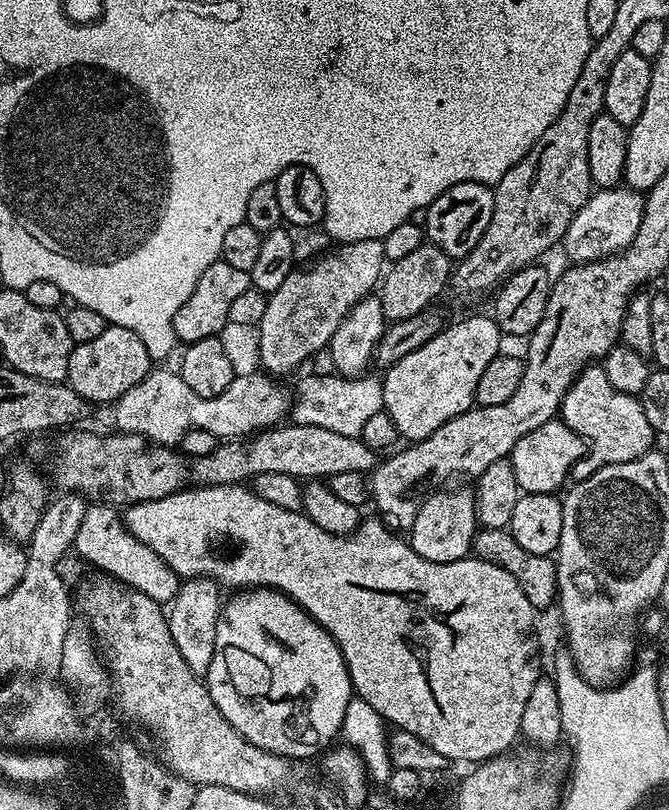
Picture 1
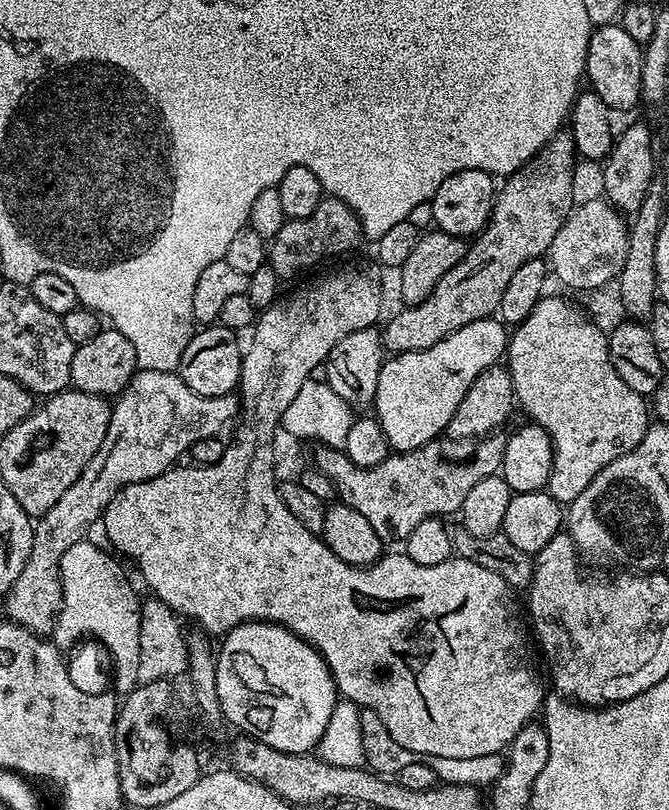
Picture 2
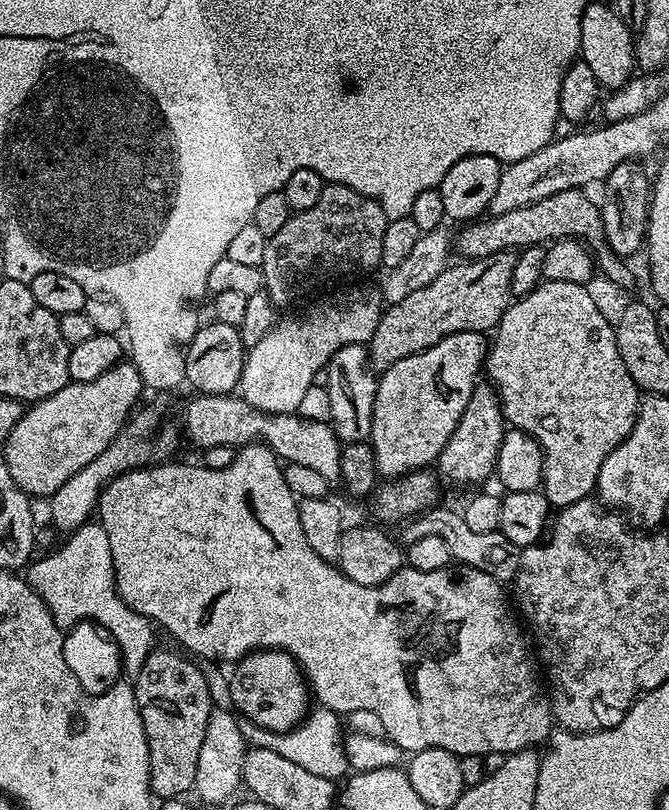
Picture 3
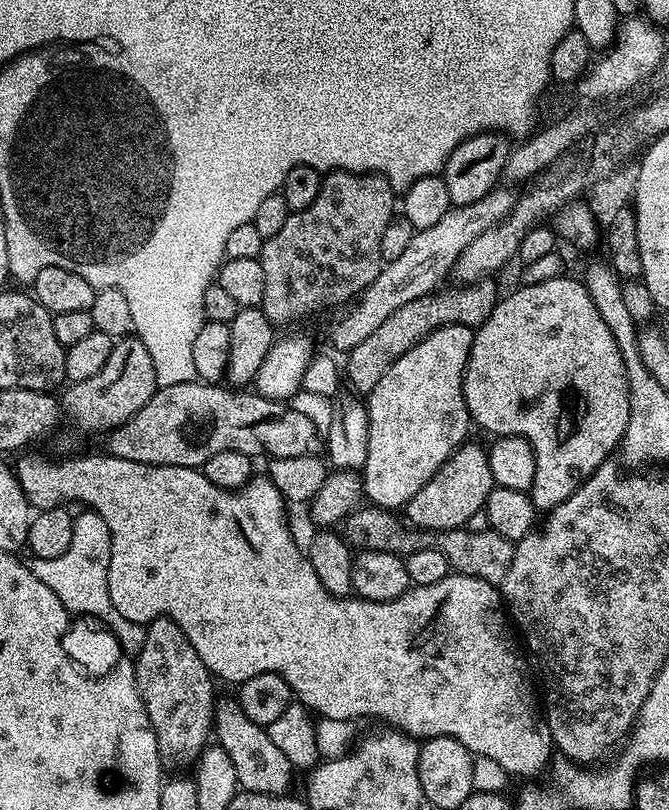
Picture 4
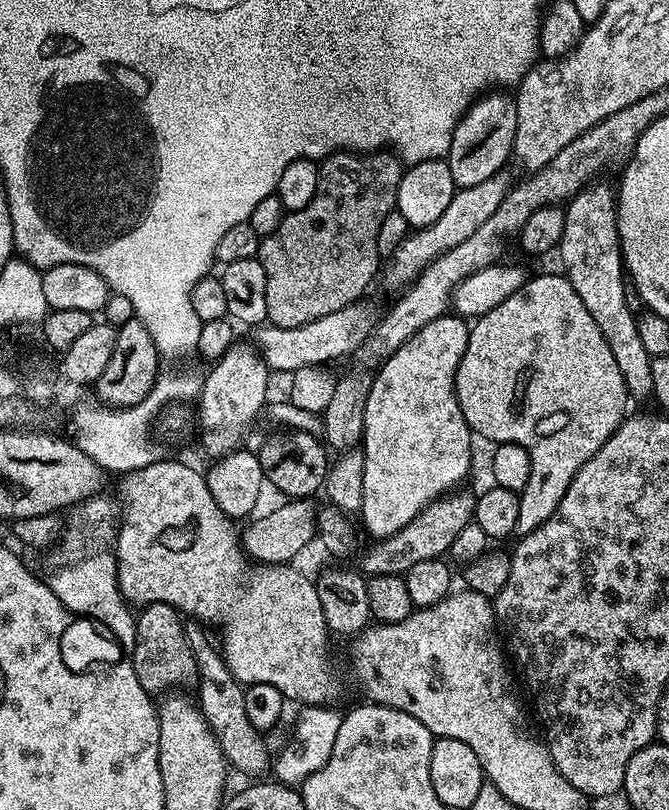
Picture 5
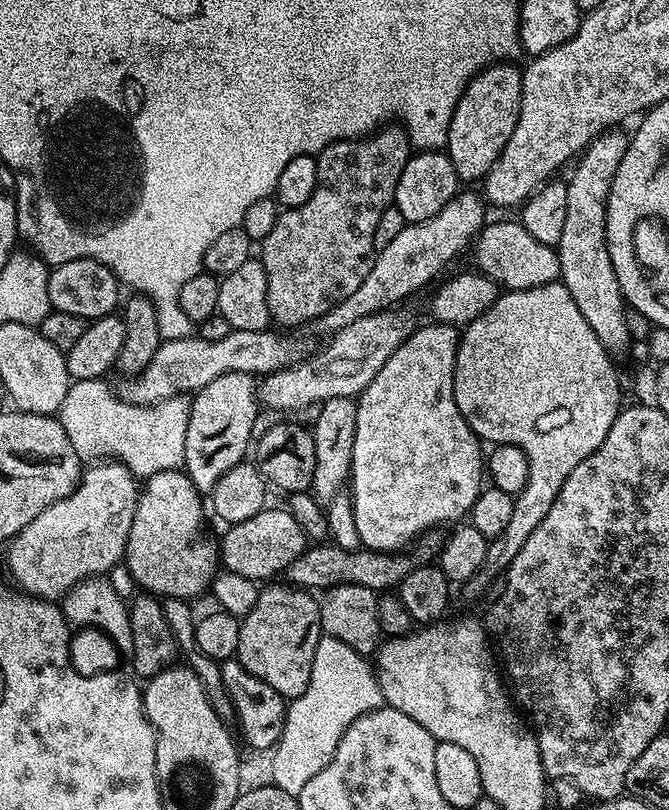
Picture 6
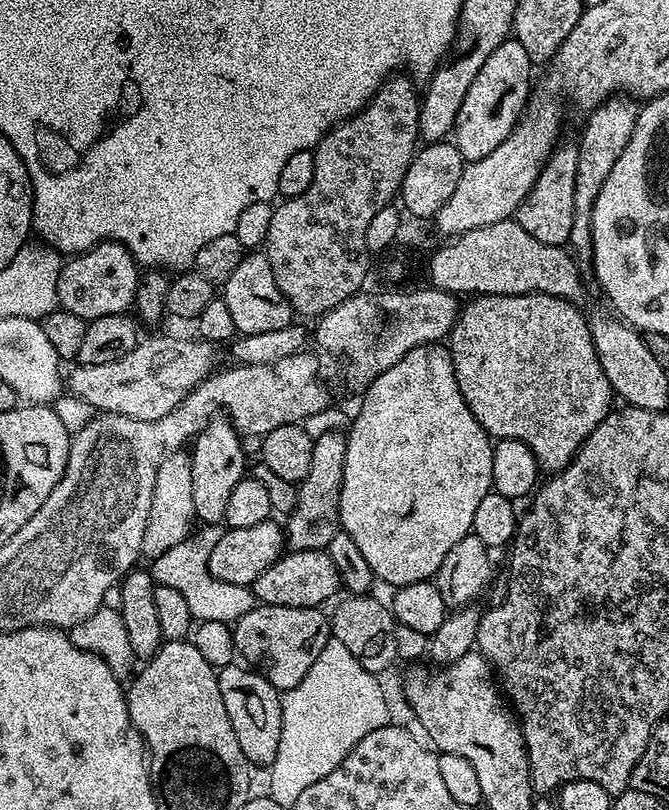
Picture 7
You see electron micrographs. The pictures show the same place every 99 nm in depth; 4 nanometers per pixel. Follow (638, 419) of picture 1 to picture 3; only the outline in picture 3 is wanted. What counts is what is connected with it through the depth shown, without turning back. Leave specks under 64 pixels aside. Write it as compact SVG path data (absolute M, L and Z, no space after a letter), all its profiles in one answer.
M549 280L541 282L537 288L530 290L530 294L513 299L502 314L499 324L496 325L494 335L496 337L491 337L486 357L486 376L488 372L489 377L487 376L487 379L494 385L496 393L500 395L500 405L504 411L505 421L515 431L530 434L540 444L540 449L544 455L542 491L549 505L553 509L559 510L579 500L589 499L596 492L596 483L598 482L598 474L602 470L602 462L606 462L606 458L610 458L612 451L630 434L642 399L640 387L636 385L634 378L630 378L630 370L626 370L626 365L622 362L622 354L618 354L614 324L604 318L598 307L594 306L593 299L590 298L585 285Z

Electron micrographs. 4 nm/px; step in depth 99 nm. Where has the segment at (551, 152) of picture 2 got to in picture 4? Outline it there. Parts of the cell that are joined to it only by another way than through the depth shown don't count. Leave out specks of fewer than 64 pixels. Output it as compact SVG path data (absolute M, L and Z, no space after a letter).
M485 278L476 284L452 286L449 292L423 296L420 300L406 302L406 306L394 310L394 314L390 314L390 318L386 318L378 330L373 330L363 342L358 342L358 346L347 349L348 365L343 365L342 372L347 382L349 380L352 383L351 391L356 394L372 392L378 378L382 378L382 374L386 374L386 370L390 370L390 366L394 366L394 362L406 354L406 350L418 346L418 342L422 342L422 338L434 330L447 324L465 324L467 328L475 329L486 323L498 299L494 281Z

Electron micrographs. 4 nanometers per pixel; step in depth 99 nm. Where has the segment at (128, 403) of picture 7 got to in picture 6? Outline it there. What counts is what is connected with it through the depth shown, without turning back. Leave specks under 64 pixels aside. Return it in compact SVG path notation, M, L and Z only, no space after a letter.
M229 330L226 338L217 340L203 340L199 334L193 334L163 341L144 369L125 379L128 381L118 390L118 396L126 403L152 405L176 395L195 394L227 372L267 374L288 367L293 360L291 342L275 336L272 330Z

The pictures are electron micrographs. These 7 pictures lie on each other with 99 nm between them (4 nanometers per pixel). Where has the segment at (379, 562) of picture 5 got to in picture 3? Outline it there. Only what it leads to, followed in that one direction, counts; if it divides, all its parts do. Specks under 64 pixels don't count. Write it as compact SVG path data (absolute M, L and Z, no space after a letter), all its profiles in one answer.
M488 382L477 383L470 394L470 402L466 402L466 410L462 410L462 418L458 418L458 426L454 426L454 434L450 434L450 442L442 450L438 461L438 472L452 484L480 484L496 471L498 450L502 446L502 438L506 431L504 411L500 405L500 395Z

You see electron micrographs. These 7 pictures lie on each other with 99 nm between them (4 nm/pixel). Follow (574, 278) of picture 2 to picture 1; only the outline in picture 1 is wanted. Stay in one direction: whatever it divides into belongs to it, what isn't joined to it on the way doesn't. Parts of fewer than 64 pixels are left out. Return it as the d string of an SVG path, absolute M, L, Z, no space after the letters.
M627 186L602 188L593 191L588 201L574 214L570 226L562 241L562 249L569 256L572 264L589 264L595 260L604 260L623 252L638 234L644 217L644 196L639 191Z

